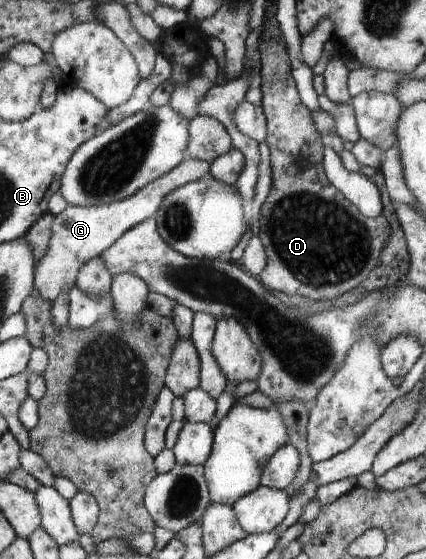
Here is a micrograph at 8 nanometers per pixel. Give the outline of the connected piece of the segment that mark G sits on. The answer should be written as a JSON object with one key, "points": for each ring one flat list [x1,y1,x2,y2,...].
{"points":[[188,157,178,168,164,174,156,182,148,184,146,188,142,188,138,194,130,196,128,200,112,202,112,204,104,206,94,206,94,208,66,206,61,213,55,216,50,248,48,248,45,258,42,258,40,264,36,266,35,288,38,288,40,296,54,304,62,292,70,294,78,282,78,274,80,274,84,264,88,264,90,260,102,255,131,228,146,220,154,219,157,210,160,210,160,206,164,202,164,198,168,198,168,194,172,194,174,190,178,190,189,182,198,180,208,172,210,172,208,162,200,162,200,160]]}

